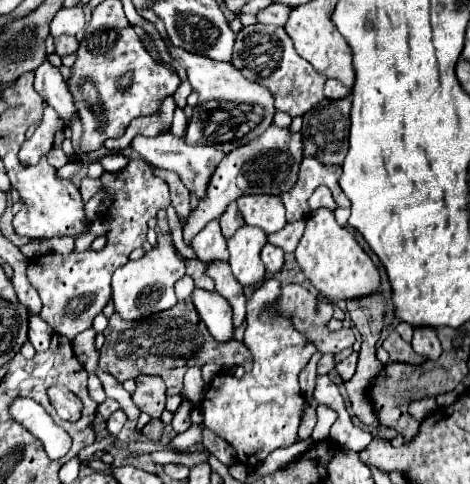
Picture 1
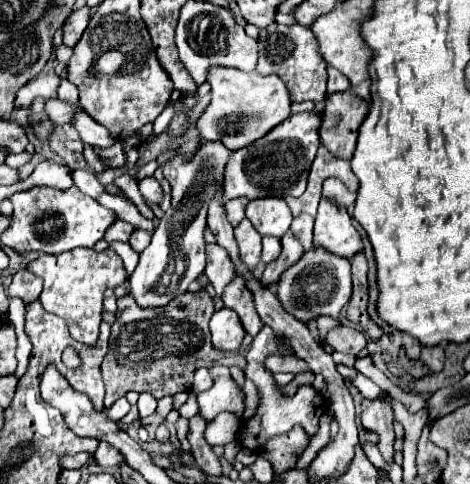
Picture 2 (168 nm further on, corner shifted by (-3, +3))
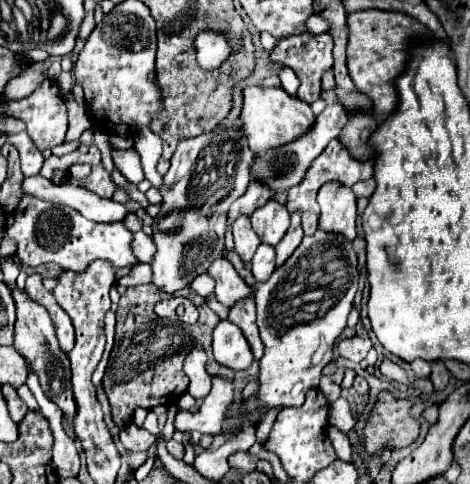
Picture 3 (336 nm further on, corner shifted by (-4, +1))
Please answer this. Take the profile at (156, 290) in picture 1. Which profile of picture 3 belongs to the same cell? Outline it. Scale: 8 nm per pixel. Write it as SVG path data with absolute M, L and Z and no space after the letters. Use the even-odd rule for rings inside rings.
M216 127L206 135L186 139L172 155L170 169L164 175L162 209L152 223L156 253L150 261L152 285L164 293L174 293L192 283L200 273L206 273L216 257L222 257L226 213L234 199L238 199L250 181L248 165L254 153L250 149L236 149L234 139L240 135L234 127Z

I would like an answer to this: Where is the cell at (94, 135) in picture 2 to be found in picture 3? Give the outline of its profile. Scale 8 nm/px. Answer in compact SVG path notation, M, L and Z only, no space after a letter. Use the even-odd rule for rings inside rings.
M112 147L112 159L116 163L116 167L120 169L120 173L132 181L132 183L140 183L144 179L144 173L142 173L142 167L140 167L140 155L134 151L134 149L128 149L128 151L120 151L120 149L114 149Z

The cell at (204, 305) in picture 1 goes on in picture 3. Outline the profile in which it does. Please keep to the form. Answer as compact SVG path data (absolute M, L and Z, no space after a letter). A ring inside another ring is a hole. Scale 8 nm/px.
M228 319L216 325L212 347L214 347L216 361L220 365L232 367L234 371L244 371L254 361L254 355L250 351L246 337L242 337L242 331L238 329L238 325L234 325Z

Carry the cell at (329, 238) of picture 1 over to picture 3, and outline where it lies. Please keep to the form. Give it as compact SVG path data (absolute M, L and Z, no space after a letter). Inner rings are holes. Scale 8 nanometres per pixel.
M338 181L322 185L318 191L320 205L320 229L328 233L344 235L348 241L356 237L356 197L350 187L338 185Z

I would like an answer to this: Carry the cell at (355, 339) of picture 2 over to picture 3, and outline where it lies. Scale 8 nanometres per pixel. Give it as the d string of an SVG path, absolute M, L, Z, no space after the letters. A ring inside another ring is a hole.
M354 335L354 337L350 337L350 339L340 339L336 349L338 349L338 355L342 355L342 357L346 357L346 359L350 359L350 361L360 363L360 361L368 355L370 347L372 347L372 341L370 341L368 337Z

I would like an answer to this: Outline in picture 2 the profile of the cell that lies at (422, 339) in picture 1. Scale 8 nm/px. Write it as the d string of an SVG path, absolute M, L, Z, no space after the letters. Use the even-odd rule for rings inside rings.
M423 347L419 357L433 373L439 373L443 369L443 349L441 347Z

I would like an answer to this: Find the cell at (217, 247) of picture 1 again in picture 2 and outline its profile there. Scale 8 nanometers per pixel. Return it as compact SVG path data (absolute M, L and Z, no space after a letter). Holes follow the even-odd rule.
M207 245L207 279L213 283L217 295L223 295L223 289L235 279L233 263L229 263L229 255L221 245Z

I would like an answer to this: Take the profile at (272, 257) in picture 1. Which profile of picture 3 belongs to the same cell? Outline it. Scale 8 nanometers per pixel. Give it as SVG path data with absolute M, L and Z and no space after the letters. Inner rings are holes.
M262 243L252 259L252 275L256 281L266 281L266 277L270 277L270 273L274 271L274 259L276 259L274 247Z

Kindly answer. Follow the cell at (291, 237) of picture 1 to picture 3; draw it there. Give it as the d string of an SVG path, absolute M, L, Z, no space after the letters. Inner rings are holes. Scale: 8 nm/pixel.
M302 213L302 229L304 229L304 235L314 235L318 229L318 215Z

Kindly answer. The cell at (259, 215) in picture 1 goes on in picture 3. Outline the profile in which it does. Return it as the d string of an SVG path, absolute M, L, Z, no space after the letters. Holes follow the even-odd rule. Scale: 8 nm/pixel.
M270 199L250 215L250 221L262 243L276 245L290 227L290 213L282 203Z

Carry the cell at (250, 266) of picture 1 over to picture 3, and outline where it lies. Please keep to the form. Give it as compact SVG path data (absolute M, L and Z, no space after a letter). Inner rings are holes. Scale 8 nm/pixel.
M238 217L232 225L232 233L234 233L234 245L236 245L234 249L240 255L240 259L244 263L252 261L252 257L254 257L258 245L260 245L260 239L252 229L250 219L248 217Z

